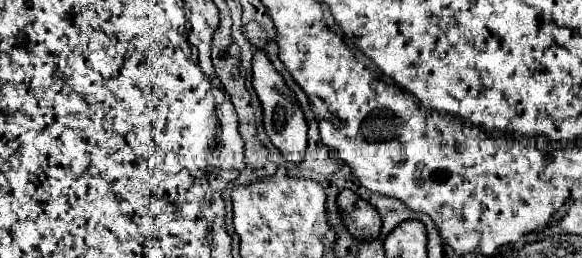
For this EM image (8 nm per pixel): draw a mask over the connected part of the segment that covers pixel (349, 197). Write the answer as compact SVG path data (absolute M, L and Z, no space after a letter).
M343 189L339 193L337 203L343 211L345 225L355 239L371 241L379 235L381 215L375 211L375 207L371 207L371 203L367 203L365 199L361 199L359 195L355 195L349 189Z

